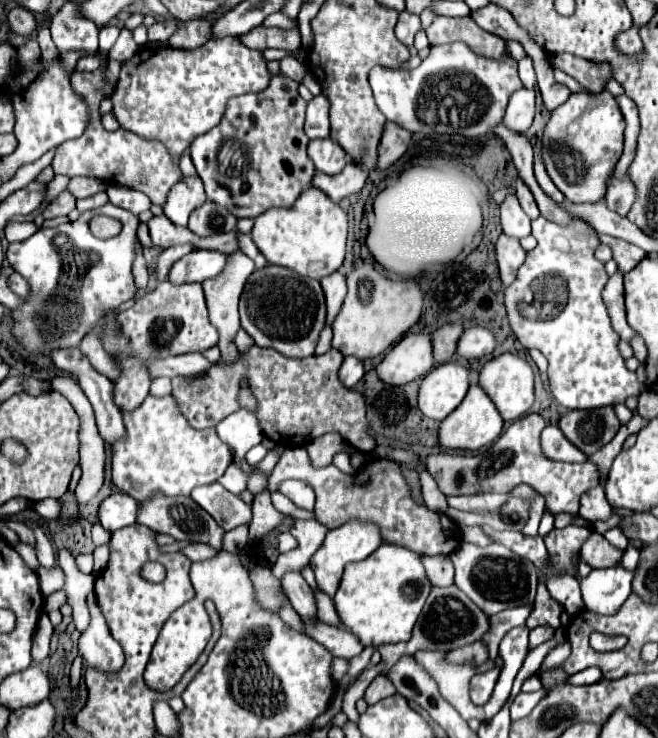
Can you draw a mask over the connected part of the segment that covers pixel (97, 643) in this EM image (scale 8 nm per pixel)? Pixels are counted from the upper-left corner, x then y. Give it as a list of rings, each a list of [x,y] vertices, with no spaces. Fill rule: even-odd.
[[[89,593],[87,601],[91,611],[91,625],[79,639],[79,653],[83,655],[89,667],[103,673],[115,673],[125,663],[123,649],[107,629],[105,619],[95,601],[95,593]]]

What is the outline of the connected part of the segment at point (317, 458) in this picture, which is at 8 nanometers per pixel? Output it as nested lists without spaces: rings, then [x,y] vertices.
[[[327,433],[323,437],[317,437],[313,439],[309,445],[307,445],[307,451],[309,451],[309,457],[311,457],[311,463],[315,467],[325,467],[325,465],[331,465],[333,457],[337,453],[343,453],[347,451],[347,447],[351,447],[349,443],[341,441],[341,435],[339,433]]]

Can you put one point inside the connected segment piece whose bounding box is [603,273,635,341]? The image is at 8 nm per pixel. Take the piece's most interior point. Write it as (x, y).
(613, 293)

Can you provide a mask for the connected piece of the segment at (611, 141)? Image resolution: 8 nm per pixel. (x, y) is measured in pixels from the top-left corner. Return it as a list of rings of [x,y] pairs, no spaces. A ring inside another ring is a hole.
[[[609,91],[597,95],[571,93],[567,103],[551,113],[543,133],[543,161],[557,189],[573,203],[597,203],[605,197],[607,177],[623,151],[623,115]],[[575,153],[579,157],[567,157]]]

